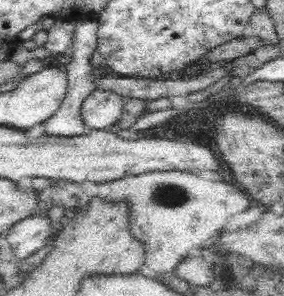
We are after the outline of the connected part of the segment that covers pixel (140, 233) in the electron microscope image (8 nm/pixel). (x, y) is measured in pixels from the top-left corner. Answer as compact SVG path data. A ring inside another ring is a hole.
M181 170L140 172L98 182L96 198L110 207L126 207L131 236L142 245L147 266L158 274L171 272L192 248L207 245L230 216L250 205L244 193L228 182L198 178Z

